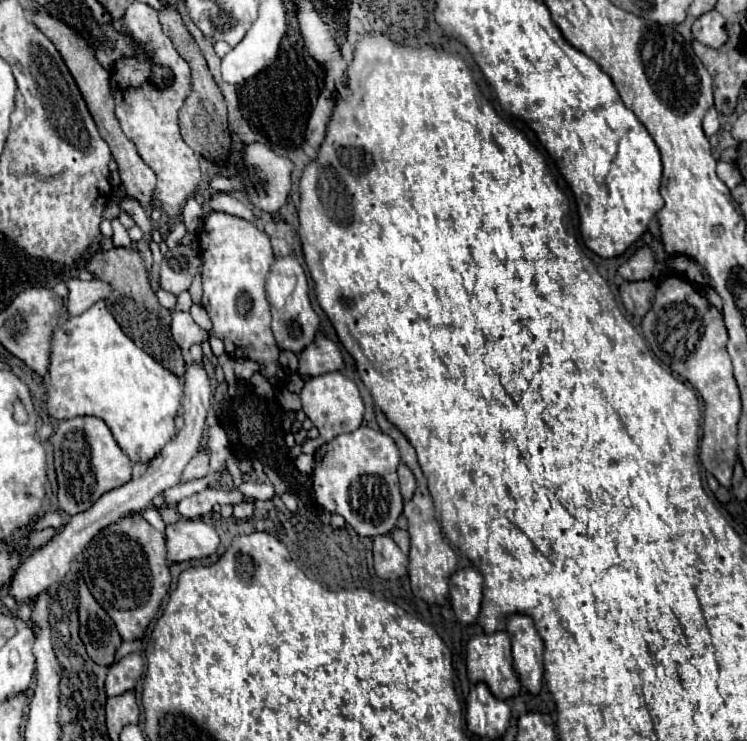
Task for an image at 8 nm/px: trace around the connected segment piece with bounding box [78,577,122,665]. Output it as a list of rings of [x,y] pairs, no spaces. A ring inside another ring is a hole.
[[[78,577],[78,601],[80,639],[84,641],[92,661],[96,661],[98,665],[110,665],[122,639],[114,627],[114,621],[90,595],[82,577]]]

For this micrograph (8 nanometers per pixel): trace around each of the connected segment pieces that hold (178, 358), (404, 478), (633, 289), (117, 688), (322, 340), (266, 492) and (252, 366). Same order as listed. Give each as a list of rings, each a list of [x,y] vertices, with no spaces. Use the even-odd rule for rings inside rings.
[[[114,247],[106,253],[96,253],[90,263],[86,265],[88,271],[92,271],[96,275],[96,279],[108,281],[114,289],[114,293],[106,299],[108,309],[112,311],[114,319],[120,323],[122,331],[138,345],[142,347],[148,355],[154,355],[154,359],[158,363],[162,363],[168,371],[174,371],[174,375],[178,375],[182,379],[182,375],[186,373],[186,363],[182,357],[182,351],[178,349],[178,345],[174,343],[172,335],[170,335],[170,311],[160,307],[152,287],[150,287],[150,279],[148,279],[148,271],[146,265],[140,257],[140,253],[136,253],[134,249],[124,249],[124,247]]]
[[[400,463],[400,467],[398,467],[398,477],[400,477],[402,497],[404,497],[404,501],[410,501],[414,495],[414,489],[416,489],[416,481],[414,481],[412,471],[404,463]]]
[[[624,281],[620,285],[620,299],[628,313],[644,317],[654,301],[654,283],[652,281]]]
[[[130,653],[120,663],[110,667],[108,677],[106,677],[108,697],[122,695],[122,693],[134,689],[142,677],[142,671],[144,671],[144,661],[138,653]]]
[[[320,335],[298,355],[298,373],[302,377],[314,377],[330,371],[338,371],[344,365],[342,353],[334,341]]]
[[[244,481],[238,487],[242,493],[250,493],[254,499],[272,499],[276,495],[272,485],[266,483],[252,483],[252,481]]]
[[[238,359],[236,361],[236,377],[238,377],[238,381],[248,381],[250,377],[252,377],[252,373],[256,373],[258,371],[258,365],[254,363],[254,361],[248,361],[248,359]]]

